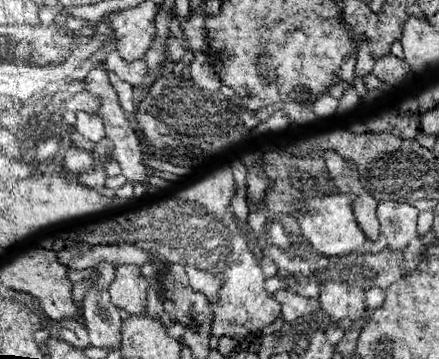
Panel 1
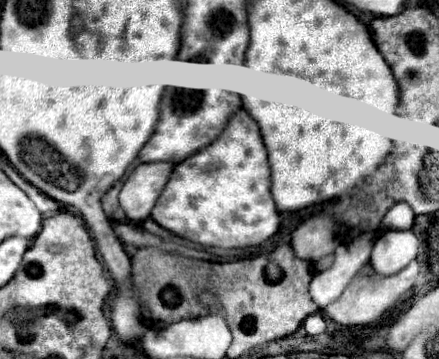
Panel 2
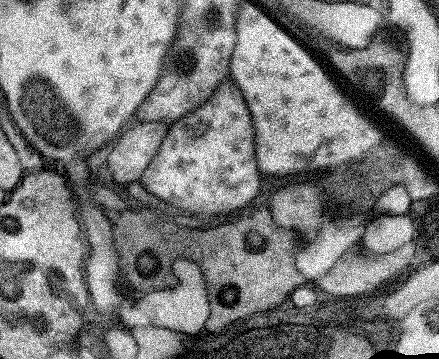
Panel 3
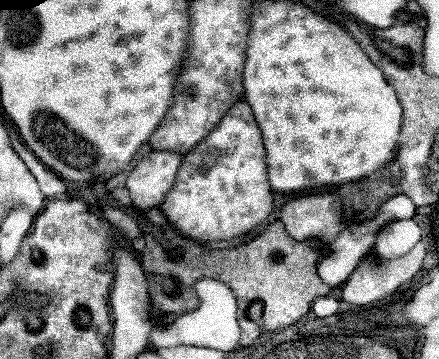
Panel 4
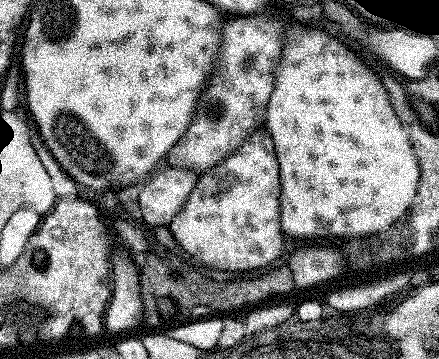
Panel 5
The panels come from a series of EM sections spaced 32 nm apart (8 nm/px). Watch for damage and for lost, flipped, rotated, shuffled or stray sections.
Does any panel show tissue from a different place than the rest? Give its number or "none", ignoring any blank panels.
1

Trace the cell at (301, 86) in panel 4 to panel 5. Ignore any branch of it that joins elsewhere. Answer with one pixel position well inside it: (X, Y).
(347, 165)

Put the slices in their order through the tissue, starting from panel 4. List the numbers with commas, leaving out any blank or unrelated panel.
4, 5, 3, 2

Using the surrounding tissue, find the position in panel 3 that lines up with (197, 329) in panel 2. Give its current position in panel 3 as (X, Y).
(171, 300)

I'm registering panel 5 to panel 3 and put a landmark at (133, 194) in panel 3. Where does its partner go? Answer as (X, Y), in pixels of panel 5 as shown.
(161, 239)

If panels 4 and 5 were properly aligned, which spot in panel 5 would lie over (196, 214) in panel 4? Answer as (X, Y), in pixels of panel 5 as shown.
(203, 240)

